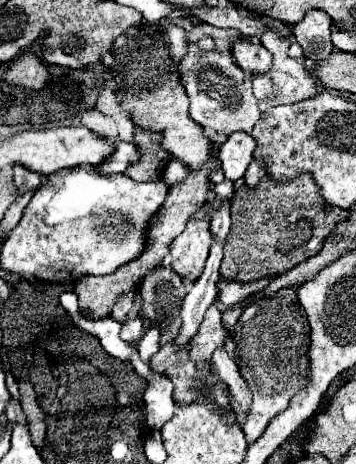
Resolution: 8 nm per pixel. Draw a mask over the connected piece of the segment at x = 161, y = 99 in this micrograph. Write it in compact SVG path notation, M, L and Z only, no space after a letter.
M138 24L128 28L112 46L112 66L106 74L114 80L116 92L122 96L120 108L132 116L134 126L162 134L160 144L188 168L196 170L208 156L210 142L204 130L188 114L188 96L180 84L178 66L188 52L186 30L176 24Z

